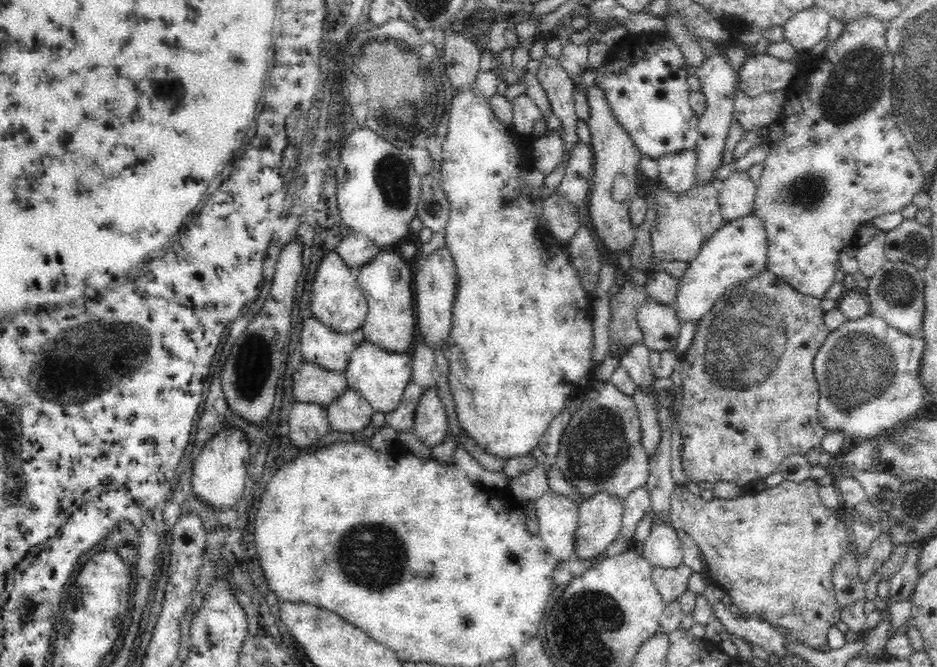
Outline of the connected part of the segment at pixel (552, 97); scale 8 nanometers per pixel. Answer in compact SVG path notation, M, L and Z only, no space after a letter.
M544 54L540 58L536 76L549 98L551 108L560 118L564 133L565 150L572 148L576 142L578 116L575 113L571 76L560 66L558 59Z

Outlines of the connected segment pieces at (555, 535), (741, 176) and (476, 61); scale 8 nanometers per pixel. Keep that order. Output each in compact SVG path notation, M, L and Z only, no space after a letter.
M549 490L535 500L539 522L538 535L551 555L560 562L574 557L579 502Z
M734 171L717 185L718 202L727 222L753 212L757 183L750 178L749 171Z
M448 28L445 31L443 52L444 58L440 61L455 90L473 86L480 64L480 50L474 40L470 41L462 31Z

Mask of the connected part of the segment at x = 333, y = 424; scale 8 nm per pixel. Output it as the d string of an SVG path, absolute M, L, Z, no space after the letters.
M347 388L326 406L329 426L338 432L358 432L371 423L373 407L358 391Z

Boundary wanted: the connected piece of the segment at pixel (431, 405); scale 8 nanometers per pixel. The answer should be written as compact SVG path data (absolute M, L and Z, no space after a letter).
M436 386L424 389L416 410L412 431L422 442L433 449L440 444L449 430L449 416L438 393Z

